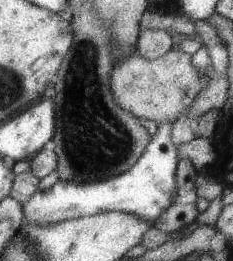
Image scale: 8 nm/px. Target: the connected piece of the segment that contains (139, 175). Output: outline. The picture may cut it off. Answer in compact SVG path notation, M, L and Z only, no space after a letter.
M172 121L158 123L156 132L151 136L147 147L133 167L121 175L109 177L105 181L95 183L78 183L78 181L57 180L51 187L43 191L35 190L29 199L22 203L23 221L40 226L52 226L63 220L72 220L99 213L115 212L137 215L147 225L169 207L171 197L175 193L175 169L177 165L176 146L171 139Z

